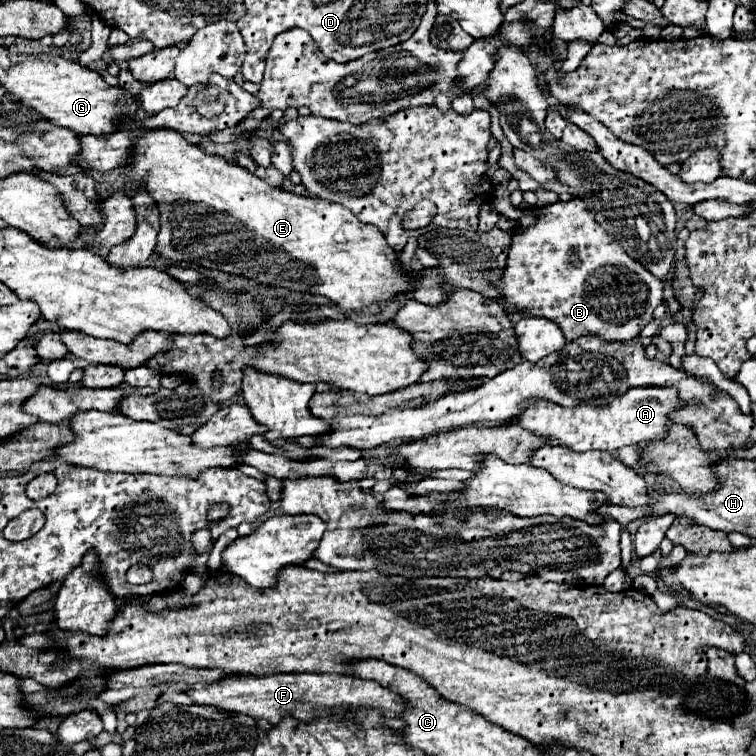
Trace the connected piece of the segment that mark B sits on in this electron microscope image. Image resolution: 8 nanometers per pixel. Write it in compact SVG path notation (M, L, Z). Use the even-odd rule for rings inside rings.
M581 198L555 202L545 208L527 208L523 212L513 232L507 268L499 282L499 290L507 306L515 306L527 316L541 316L559 324L569 342L585 334L595 334L609 342L633 340L639 336L643 326L653 320L653 310L663 302L663 282L627 256L619 242L593 218ZM571 252L581 260L577 268L569 264Z

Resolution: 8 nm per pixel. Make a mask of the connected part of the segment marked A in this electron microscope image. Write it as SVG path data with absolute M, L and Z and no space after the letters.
M639 386L639 388L629 388L625 394L603 406L579 404L573 408L565 408L555 402L547 402L545 398L529 400L515 418L515 422L521 428L529 430L531 434L537 434L551 444L561 444L575 452L585 452L585 450L617 452L623 446L663 438L663 434L671 424L667 420L667 414L677 406L681 406L677 390Z

